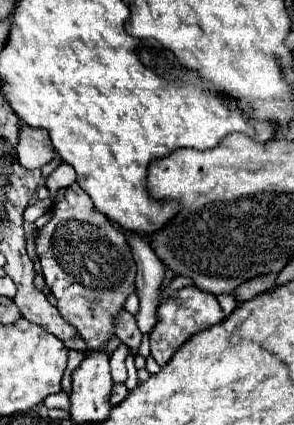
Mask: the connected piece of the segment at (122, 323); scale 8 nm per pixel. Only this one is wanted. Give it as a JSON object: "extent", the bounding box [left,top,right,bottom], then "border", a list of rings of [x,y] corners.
{"extent":[115,311,141,347],"border":[[[121,311],[121,315],[115,319],[115,337],[119,337],[127,347],[139,347],[141,333],[137,329],[135,317],[127,311]]]}

